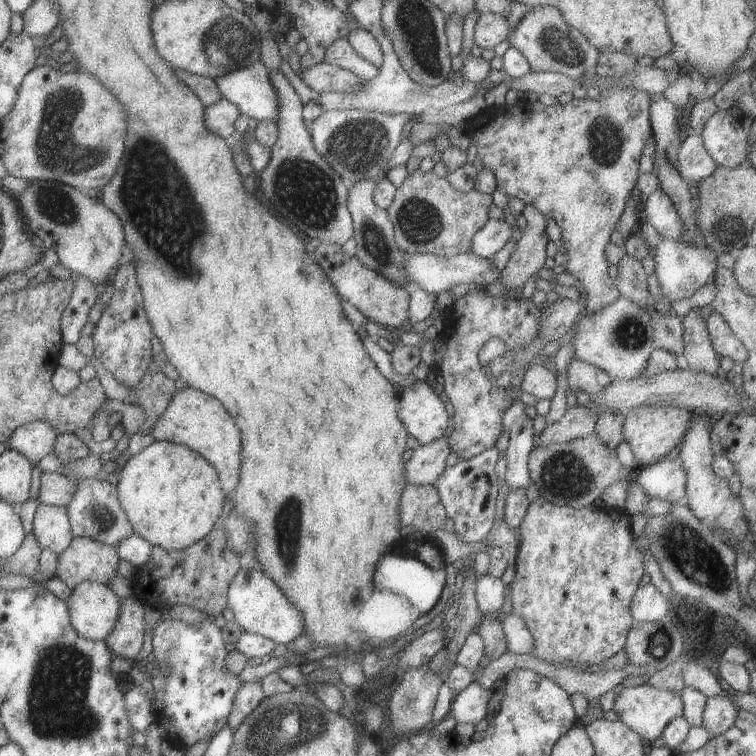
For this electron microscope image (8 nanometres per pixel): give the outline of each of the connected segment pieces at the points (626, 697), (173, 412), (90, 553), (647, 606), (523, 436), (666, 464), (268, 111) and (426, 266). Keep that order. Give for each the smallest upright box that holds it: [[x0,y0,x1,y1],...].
[[613,684,684,744],[152,387,242,496],[56,537,121,590],[631,584,673,623],[503,398,533,489],[637,459,687,504],[215,61,281,123],[405,252,501,297]]

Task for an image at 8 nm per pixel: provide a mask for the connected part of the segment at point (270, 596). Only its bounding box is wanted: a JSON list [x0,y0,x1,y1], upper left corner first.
[227,567,305,645]

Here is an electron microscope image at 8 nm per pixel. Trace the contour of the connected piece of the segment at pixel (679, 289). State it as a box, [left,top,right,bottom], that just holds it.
[651,239,718,301]

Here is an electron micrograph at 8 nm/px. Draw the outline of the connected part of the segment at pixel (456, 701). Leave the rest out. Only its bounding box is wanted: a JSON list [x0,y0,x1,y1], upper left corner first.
[448,682,492,725]

